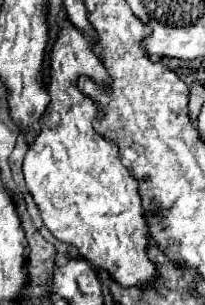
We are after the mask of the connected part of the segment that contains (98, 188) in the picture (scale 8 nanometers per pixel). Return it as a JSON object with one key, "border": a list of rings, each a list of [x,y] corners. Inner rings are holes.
{"border":[[[66,18],[58,30],[58,38],[50,52],[50,80],[46,84],[50,104],[40,116],[40,132],[34,136],[24,156],[24,180],[36,206],[42,212],[46,228],[58,240],[76,246],[80,254],[96,270],[104,270],[110,278],[114,278],[122,286],[140,286],[154,278],[154,264],[146,258],[146,246],[150,240],[148,240],[144,210],[136,190],[136,178],[132,178],[128,170],[122,166],[118,156],[118,146],[94,130],[94,122],[100,116],[100,106],[98,102],[94,102],[92,98],[84,96],[78,90],[76,80],[80,74],[92,76],[96,82],[108,80],[106,70],[92,52],[90,40]]]}

